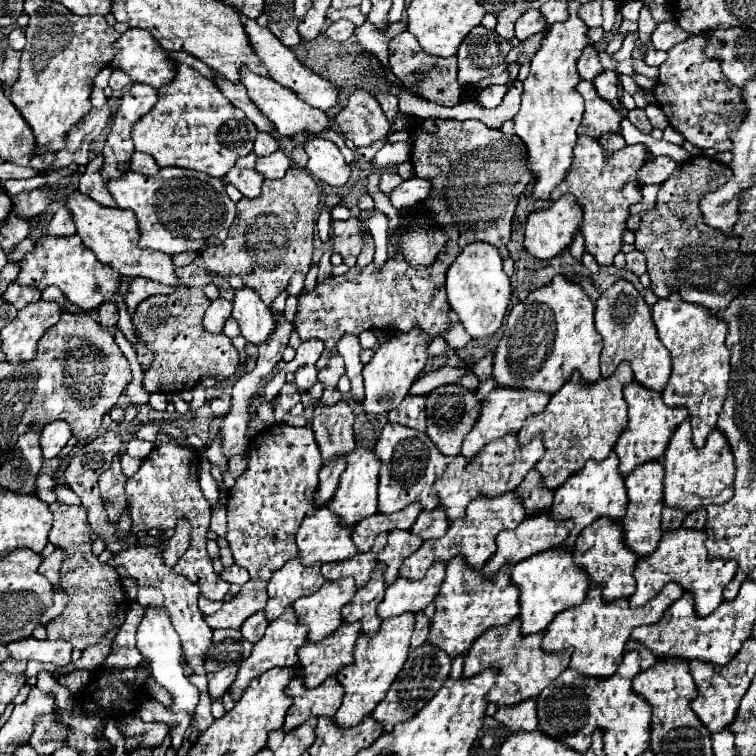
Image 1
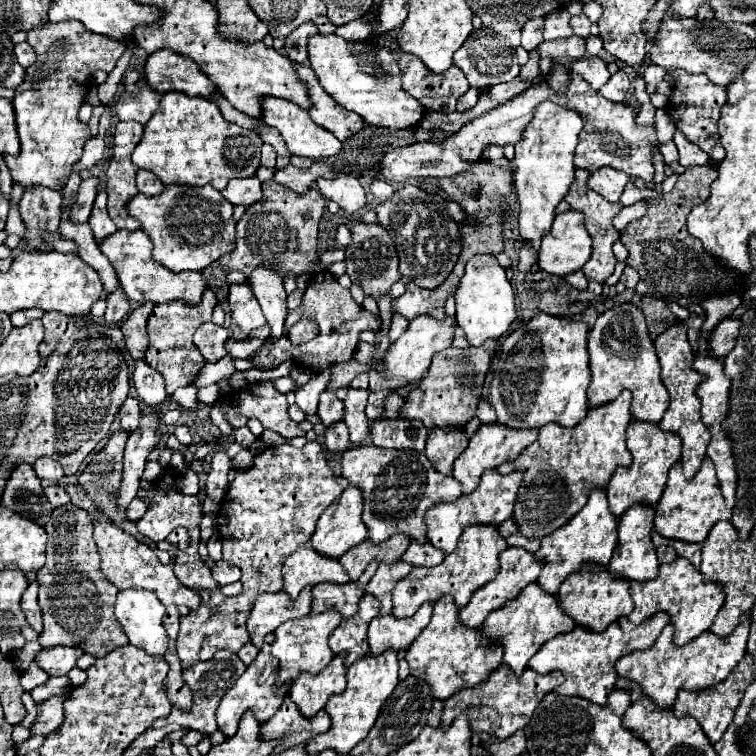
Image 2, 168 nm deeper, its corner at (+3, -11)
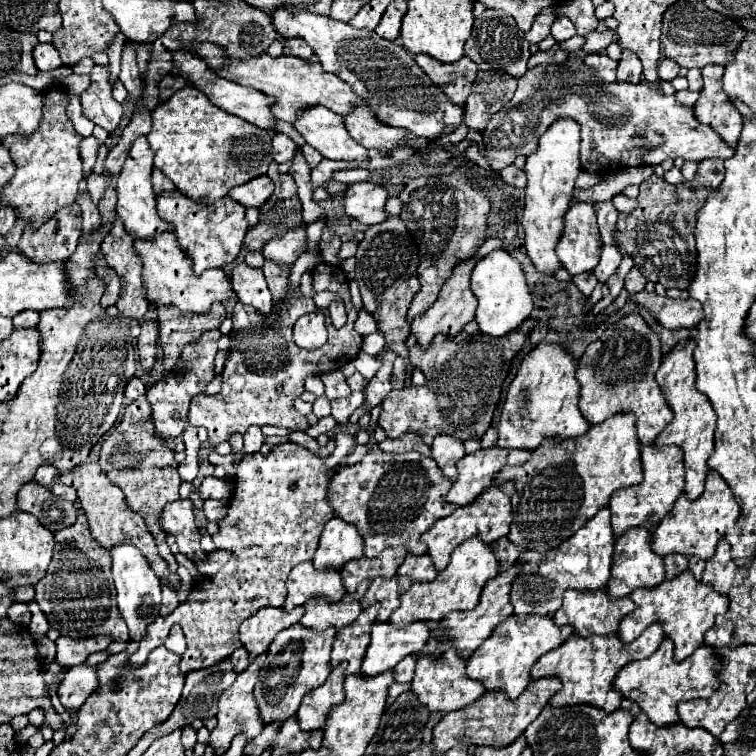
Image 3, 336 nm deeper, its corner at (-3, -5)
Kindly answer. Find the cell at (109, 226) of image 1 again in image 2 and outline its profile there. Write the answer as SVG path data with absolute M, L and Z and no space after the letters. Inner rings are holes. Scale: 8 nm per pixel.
M118 230L116 234L112 234L108 240L100 242L100 250L102 254L106 254L118 274L118 280L124 288L124 292L128 294L130 300L144 304L144 302L170 302L170 300L184 300L186 304L194 306L200 304L204 288L208 288L208 282L204 280L202 272L180 272L174 274L168 268L162 268L162 264L158 264L156 260L152 260L152 240L142 232L122 232Z

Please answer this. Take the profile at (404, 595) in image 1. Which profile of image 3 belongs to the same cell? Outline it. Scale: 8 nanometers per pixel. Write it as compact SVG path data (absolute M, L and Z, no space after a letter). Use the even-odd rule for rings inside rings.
M374 622L372 640L362 662L364 676L376 676L394 668L404 656L416 654L430 638L430 622L410 622L408 626L394 626L392 622Z

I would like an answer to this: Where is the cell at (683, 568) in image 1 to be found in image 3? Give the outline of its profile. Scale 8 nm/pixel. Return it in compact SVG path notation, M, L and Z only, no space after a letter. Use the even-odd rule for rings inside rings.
M690 570L678 574L672 580L664 580L654 588L638 588L630 594L630 598L634 600L636 610L620 622L618 630L620 638L624 642L632 642L644 632L646 626L650 626L652 622L662 622L666 636L672 638L676 646L674 648L676 660L684 660L686 656L690 656L704 642L706 630L714 626L714 618L718 614L726 614L728 610L726 594L718 594L710 584L706 586L704 582L698 582Z

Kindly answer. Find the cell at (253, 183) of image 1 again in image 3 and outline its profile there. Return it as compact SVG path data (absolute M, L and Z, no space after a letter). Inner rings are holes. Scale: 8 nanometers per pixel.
M262 174L258 178L252 178L246 184L240 184L236 188L232 188L228 196L234 198L236 202L240 202L242 206L254 206L254 208L258 208L258 206L262 206L270 198L272 190L274 190L272 180L266 174Z

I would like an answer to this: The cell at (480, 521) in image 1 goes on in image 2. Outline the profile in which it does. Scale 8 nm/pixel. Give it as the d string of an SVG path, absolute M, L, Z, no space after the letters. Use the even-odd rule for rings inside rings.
M468 526L462 536L460 542L456 546L456 550L444 558L444 562L436 568L412 568L412 572L406 576L406 580L400 580L392 592L394 598L394 608L392 608L392 616L394 618L410 618L424 602L434 604L436 600L440 600L442 596L452 596L454 604L458 608L464 608L472 594L488 584L490 580L494 580L494 576L498 574L498 554L506 548L506 540L502 540L502 536L496 532L496 528L492 526Z

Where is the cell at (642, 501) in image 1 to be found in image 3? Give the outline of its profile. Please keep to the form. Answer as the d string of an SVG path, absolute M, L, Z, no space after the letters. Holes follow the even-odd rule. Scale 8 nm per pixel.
M630 528L626 534L616 538L616 554L612 562L612 576L608 582L608 596L628 596L636 588L654 588L664 580L664 562L662 556L652 550L652 538L646 528Z

